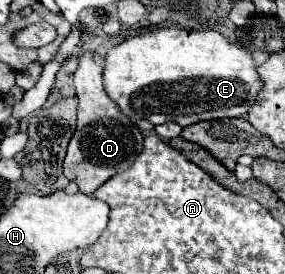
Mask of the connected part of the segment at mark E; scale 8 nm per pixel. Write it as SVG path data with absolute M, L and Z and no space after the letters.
M155 28L141 36L127 38L125 42L107 50L103 68L103 88L119 110L135 124L149 120L151 124L177 122L179 126L191 126L201 120L219 120L245 116L255 102L259 90L259 76L255 70L251 52L231 44L215 30L179 30L179 28Z

